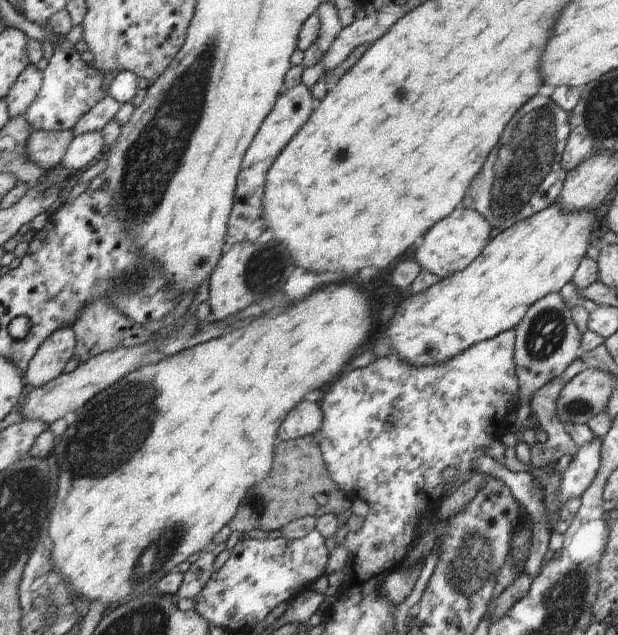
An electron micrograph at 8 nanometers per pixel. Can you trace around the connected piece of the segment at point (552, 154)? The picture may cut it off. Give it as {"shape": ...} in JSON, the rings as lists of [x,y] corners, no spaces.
{"shape":[[[545,92],[533,96],[505,126],[499,142],[471,181],[466,194],[472,200],[472,208],[484,216],[492,228],[503,231],[551,206],[558,200],[566,179],[561,159],[569,133],[570,113]]]}

